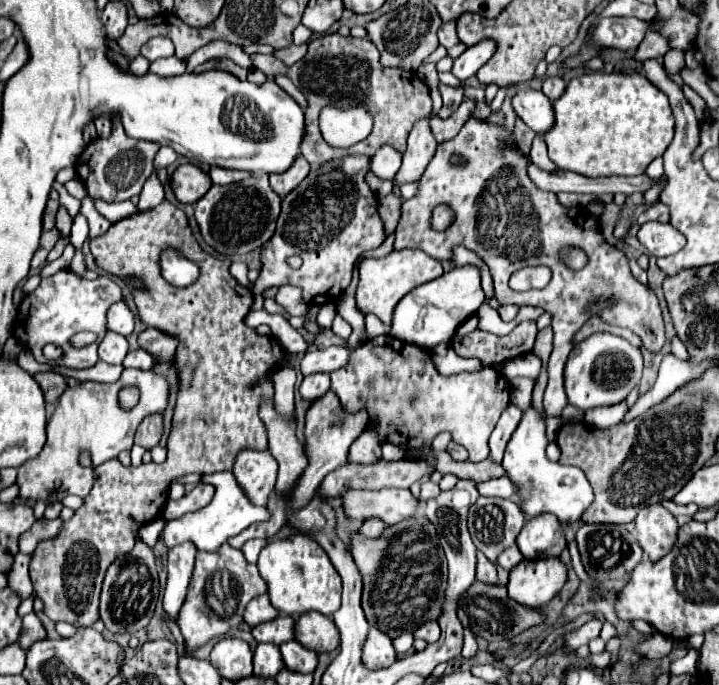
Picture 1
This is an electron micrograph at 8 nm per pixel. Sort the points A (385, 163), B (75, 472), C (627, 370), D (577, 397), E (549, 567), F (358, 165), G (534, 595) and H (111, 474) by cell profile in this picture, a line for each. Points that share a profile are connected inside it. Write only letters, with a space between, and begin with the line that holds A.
A
B
C D
E G
F
H

